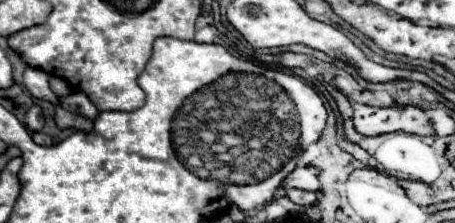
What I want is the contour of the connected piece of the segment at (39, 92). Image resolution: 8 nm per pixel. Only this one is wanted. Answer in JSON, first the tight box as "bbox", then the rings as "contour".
{"bbox":[23,67,59,105],"contour":[[[27,67],[25,75],[23,75],[23,83],[31,91],[33,97],[47,99],[47,101],[59,105],[59,98],[57,95],[53,95],[51,89],[49,89],[49,75],[45,71],[35,69],[35,67]]]}

